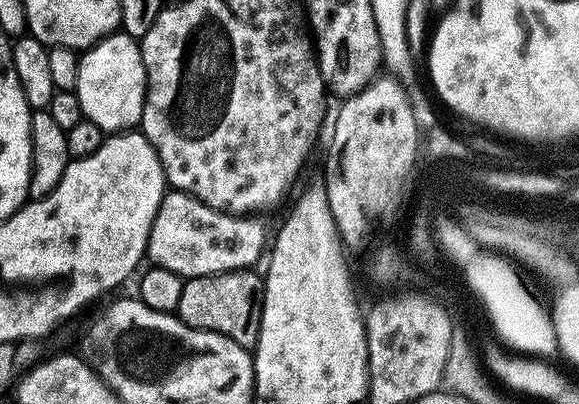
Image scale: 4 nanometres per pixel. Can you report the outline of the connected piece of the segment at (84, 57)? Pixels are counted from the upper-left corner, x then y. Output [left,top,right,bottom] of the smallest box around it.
[75,32,146,132]

